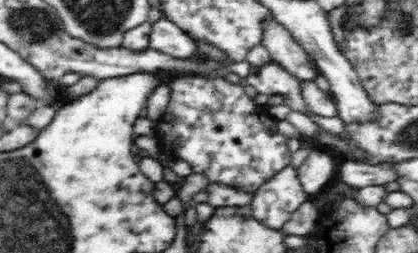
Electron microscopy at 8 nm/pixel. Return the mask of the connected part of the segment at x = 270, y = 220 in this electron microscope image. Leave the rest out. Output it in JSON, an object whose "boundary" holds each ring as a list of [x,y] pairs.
{"boundary":[[[290,163],[257,188],[250,207],[259,222],[279,230],[291,220],[291,214],[307,200],[307,196],[299,182],[297,169]]]}

